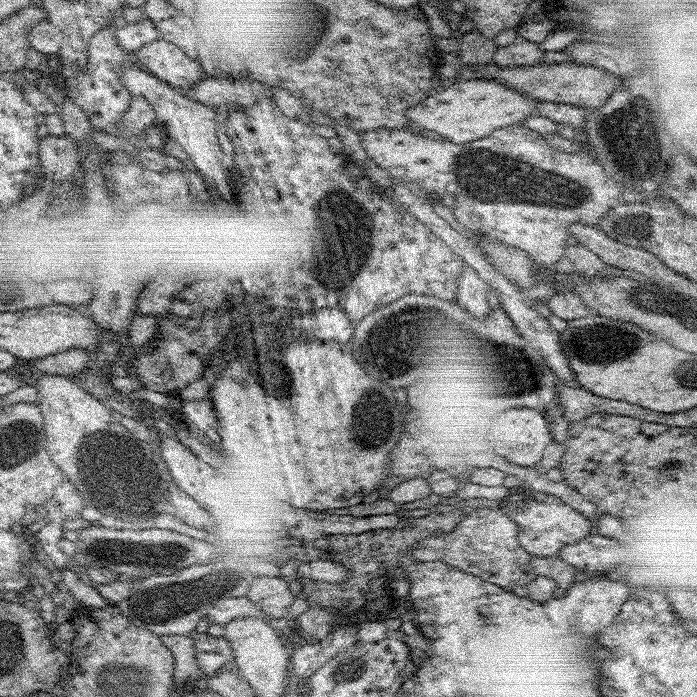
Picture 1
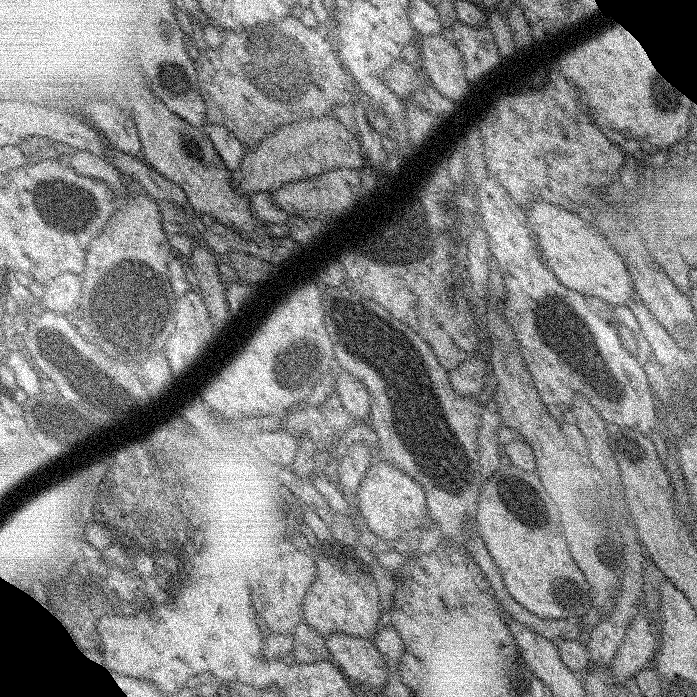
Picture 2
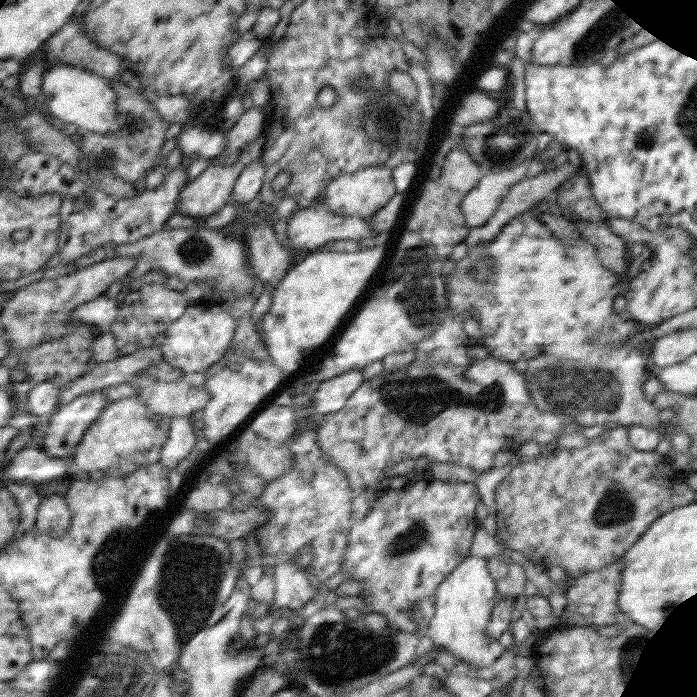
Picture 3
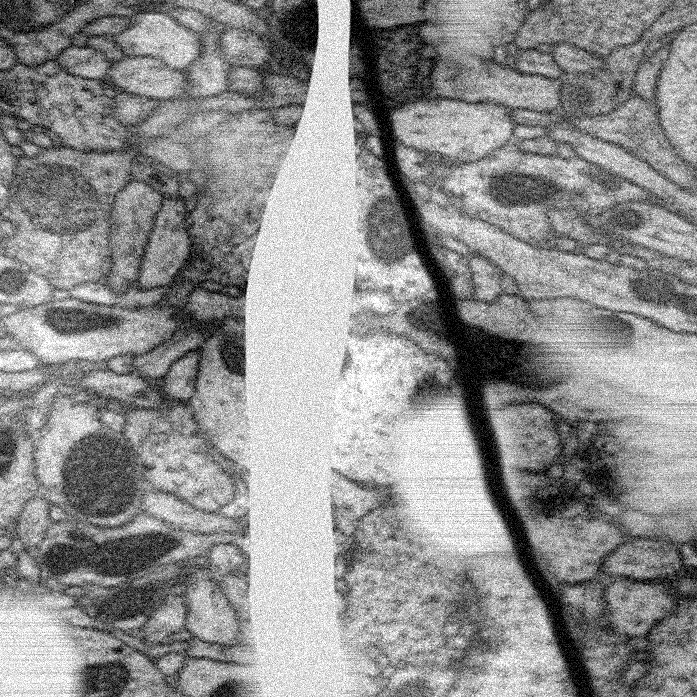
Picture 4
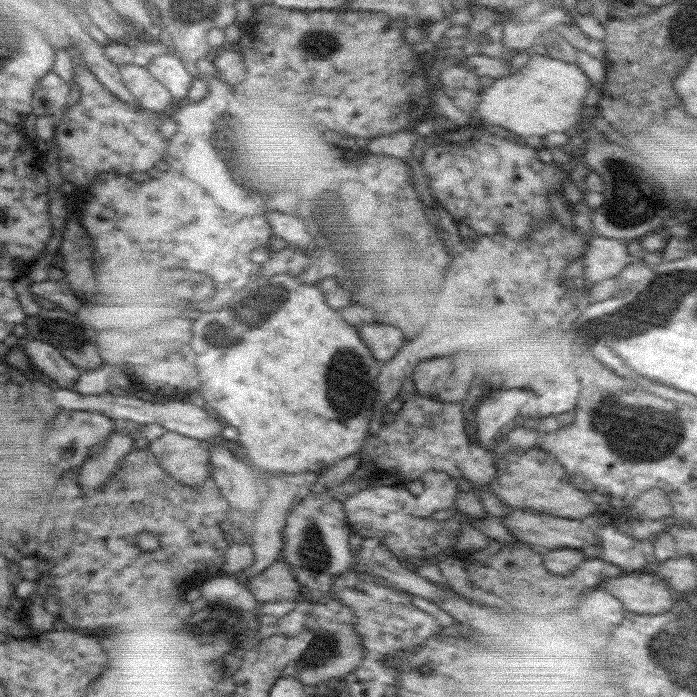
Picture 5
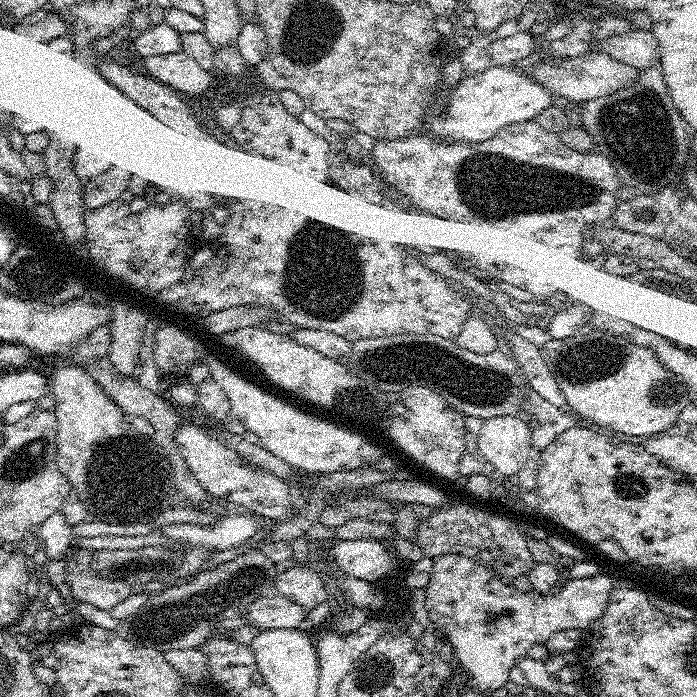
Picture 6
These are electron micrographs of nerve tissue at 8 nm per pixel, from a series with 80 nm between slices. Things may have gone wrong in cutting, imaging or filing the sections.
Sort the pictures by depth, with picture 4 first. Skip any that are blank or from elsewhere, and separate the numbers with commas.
4, 2, 1, 6, 3, 5

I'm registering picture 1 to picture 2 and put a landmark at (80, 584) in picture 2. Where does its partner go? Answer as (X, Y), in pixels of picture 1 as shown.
(349, 696)

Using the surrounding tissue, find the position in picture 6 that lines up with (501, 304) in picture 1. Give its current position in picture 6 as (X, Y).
(499, 335)

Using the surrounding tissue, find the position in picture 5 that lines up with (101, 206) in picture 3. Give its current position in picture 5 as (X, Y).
(361, 624)

